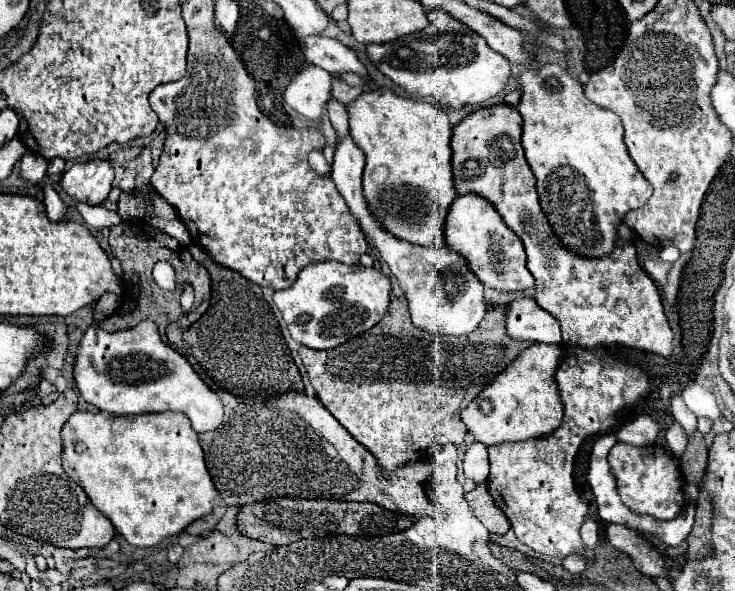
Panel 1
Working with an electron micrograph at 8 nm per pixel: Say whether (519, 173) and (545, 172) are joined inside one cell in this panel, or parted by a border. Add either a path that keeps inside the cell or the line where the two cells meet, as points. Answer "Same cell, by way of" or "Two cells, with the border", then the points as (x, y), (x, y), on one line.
Two cells, with the border (522, 119), (522, 146), (525, 152), (525, 159), (531, 171), (535, 174), (539, 203), (551, 227)

